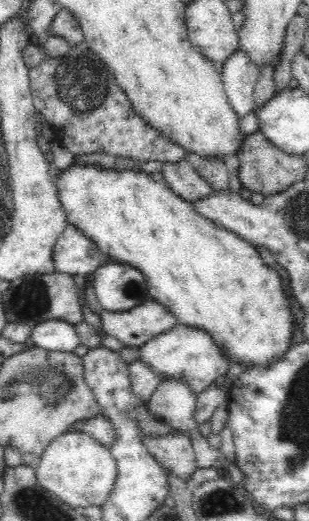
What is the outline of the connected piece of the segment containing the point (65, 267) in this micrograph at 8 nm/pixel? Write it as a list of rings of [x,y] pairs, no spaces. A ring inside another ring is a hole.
[[[71,223],[57,239],[53,261],[55,271],[69,275],[90,275],[105,263],[97,245]]]

